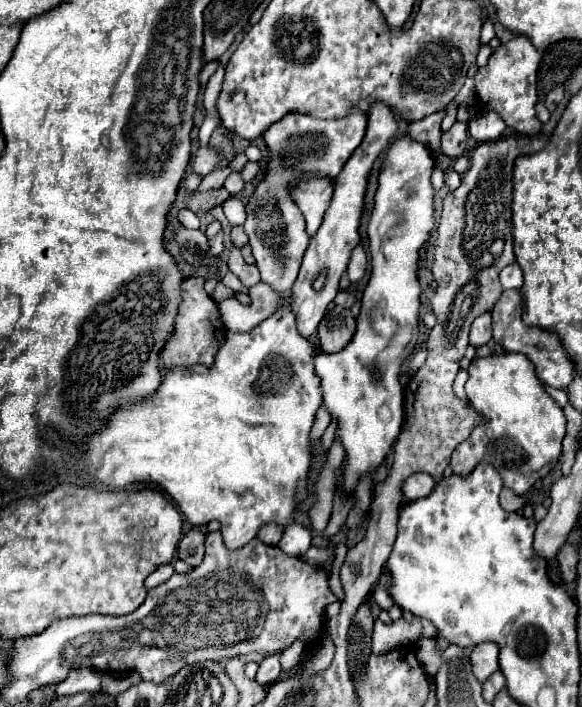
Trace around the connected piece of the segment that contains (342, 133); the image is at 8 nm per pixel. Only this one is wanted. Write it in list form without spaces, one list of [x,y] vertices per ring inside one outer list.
[[[354,110],[348,118],[342,120],[320,120],[288,114],[284,122],[276,122],[276,126],[270,126],[268,134],[264,134],[272,160],[268,162],[264,180],[248,200],[248,218],[244,228],[250,236],[252,254],[256,258],[262,280],[270,282],[270,286],[282,294],[288,294],[292,282],[296,280],[310,242],[310,236],[304,228],[304,216],[292,202],[288,190],[308,174],[328,174],[330,178],[336,178],[352,152],[362,144],[366,126],[368,116],[360,114],[360,110]]]

